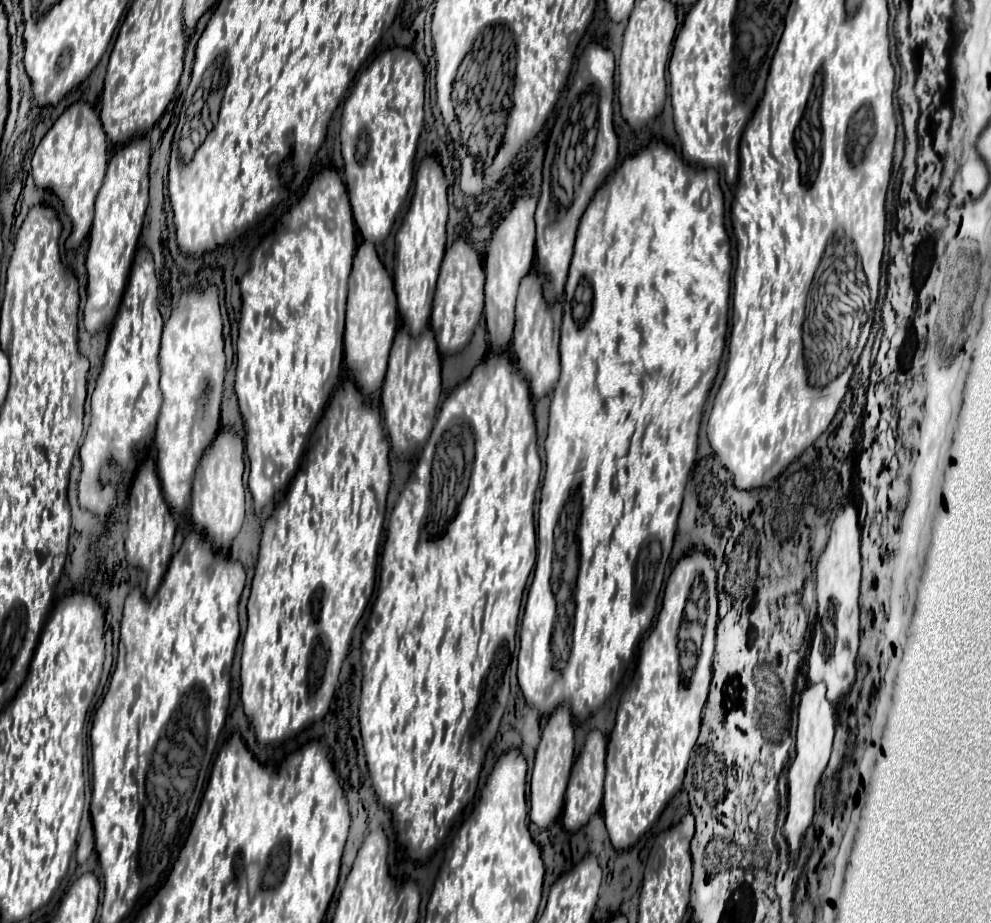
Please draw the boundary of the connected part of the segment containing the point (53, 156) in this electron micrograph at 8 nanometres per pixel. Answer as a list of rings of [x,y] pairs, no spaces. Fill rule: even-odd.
[[[88,102],[72,104],[46,132],[40,146],[32,158],[32,176],[38,188],[52,190],[62,206],[66,216],[72,220],[72,234],[66,240],[66,248],[74,252],[88,236],[94,220],[94,198],[102,186],[108,164],[108,142],[98,120],[98,112]],[[104,142],[104,154],[102,154]]]

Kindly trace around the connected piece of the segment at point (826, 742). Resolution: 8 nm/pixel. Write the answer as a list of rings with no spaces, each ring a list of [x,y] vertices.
[[[810,684],[802,692],[800,710],[798,710],[798,732],[796,732],[796,758],[790,764],[788,770],[788,818],[784,824],[784,836],[790,846],[790,854],[794,860],[798,860],[800,846],[804,832],[812,824],[814,810],[816,810],[816,788],[820,784],[820,778],[828,766],[832,742],[834,742],[834,726],[836,716],[834,708],[826,698],[826,686],[824,684]]]

